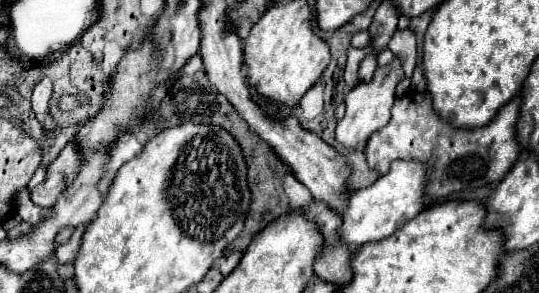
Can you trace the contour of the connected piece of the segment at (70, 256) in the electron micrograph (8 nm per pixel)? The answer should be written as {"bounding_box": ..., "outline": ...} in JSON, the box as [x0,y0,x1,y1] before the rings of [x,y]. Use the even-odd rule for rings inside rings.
{"bounding_box":[56,224,86,264],"outline":[[[80,224],[80,226],[74,230],[70,242],[62,244],[62,246],[56,250],[56,258],[58,258],[60,264],[64,264],[64,262],[72,262],[72,260],[76,258],[76,252],[78,252],[78,248],[80,248],[80,240],[82,240],[84,230],[86,230],[86,224]]]}

